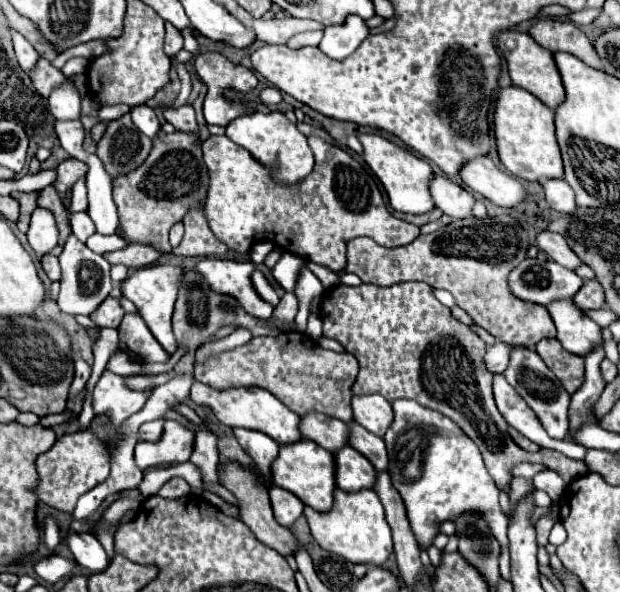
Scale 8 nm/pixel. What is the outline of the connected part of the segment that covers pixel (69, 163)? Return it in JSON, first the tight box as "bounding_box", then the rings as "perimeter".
{"bounding_box":[52,159,88,201],"perimeter":[[[66,159],[64,163],[60,163],[56,167],[56,171],[58,171],[58,177],[52,183],[52,187],[58,191],[60,199],[66,201],[66,193],[74,187],[74,183],[80,177],[86,177],[88,175],[88,165],[86,163],[76,163],[76,159]]]}

